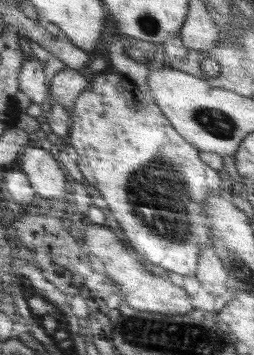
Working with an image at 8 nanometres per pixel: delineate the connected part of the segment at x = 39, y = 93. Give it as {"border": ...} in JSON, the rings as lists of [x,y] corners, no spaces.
{"border":[[[28,53],[23,54],[20,80],[17,83],[18,86],[21,86],[21,91],[34,104],[41,105],[50,96],[48,86],[46,86],[46,78],[44,78],[42,62],[36,60],[34,56],[30,56]]]}

